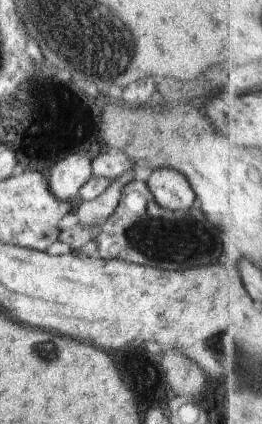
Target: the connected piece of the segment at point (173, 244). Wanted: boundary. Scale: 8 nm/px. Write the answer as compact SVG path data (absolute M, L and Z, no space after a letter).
M133 179L121 188L117 206L101 225L96 240L98 256L102 259L125 260L131 264L158 267L161 270L189 270L213 264L221 252L217 234L203 218L201 210L191 206L187 212L173 212L157 206L147 185Z

